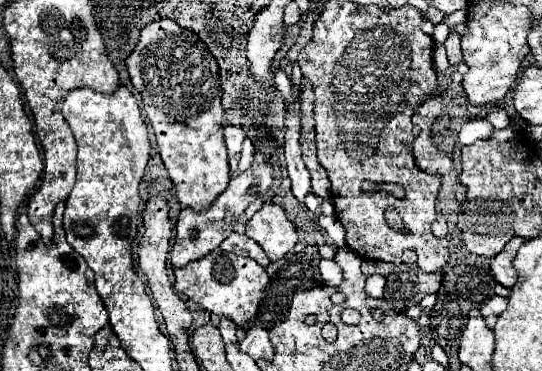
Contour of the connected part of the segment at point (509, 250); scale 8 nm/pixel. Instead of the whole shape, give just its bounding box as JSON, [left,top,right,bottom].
[492,237,524,287]

